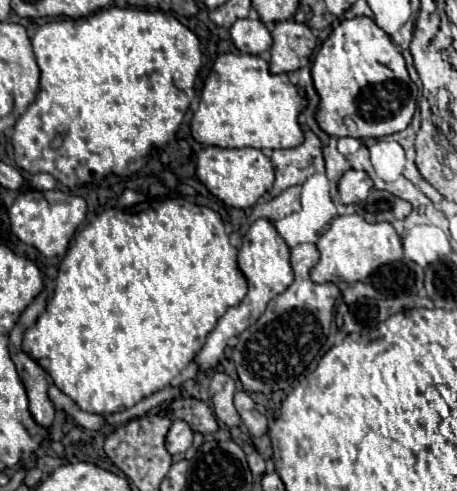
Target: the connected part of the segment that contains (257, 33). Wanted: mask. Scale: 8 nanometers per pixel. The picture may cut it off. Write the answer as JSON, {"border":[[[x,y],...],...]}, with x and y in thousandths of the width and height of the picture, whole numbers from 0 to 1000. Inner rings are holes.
{"border":[[[523,39],[501,67],[527,108],[571,112],[593,96],[593,67],[571,39]]]}

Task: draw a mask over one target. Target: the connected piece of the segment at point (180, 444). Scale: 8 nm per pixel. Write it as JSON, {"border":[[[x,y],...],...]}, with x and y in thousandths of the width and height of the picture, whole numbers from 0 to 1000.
{"border":[[[379,857],[370,882],[365,882],[365,894],[361,894],[361,906],[365,906],[365,919],[374,927],[396,927],[405,923],[422,902],[422,878],[418,870],[405,862],[405,857]]]}

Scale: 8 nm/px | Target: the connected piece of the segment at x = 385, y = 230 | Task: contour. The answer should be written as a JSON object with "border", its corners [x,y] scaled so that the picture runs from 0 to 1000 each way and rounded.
{"border":[[[742,438],[724,450],[720,466],[698,483],[694,507],[702,515],[698,536],[681,548],[681,568],[689,576],[777,576],[799,568],[812,552],[834,540],[877,532],[882,503],[877,483],[856,454],[803,454],[790,438]]]}

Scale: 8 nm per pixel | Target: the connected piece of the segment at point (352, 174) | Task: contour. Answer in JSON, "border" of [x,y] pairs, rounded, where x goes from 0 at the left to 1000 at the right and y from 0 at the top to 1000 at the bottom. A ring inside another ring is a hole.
{"border":[[[768,344],[742,369],[742,405],[751,418],[786,413],[803,401],[812,381],[816,381],[816,369],[799,348]]]}

